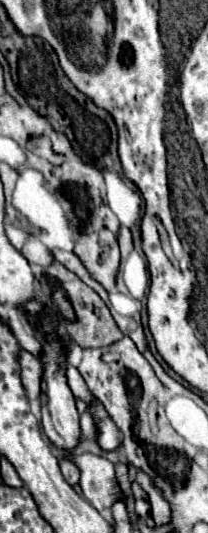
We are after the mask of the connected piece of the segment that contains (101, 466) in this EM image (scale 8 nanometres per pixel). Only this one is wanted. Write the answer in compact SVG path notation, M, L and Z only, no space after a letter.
M91 453L63 458L73 459L81 469L81 491L97 511L105 513L113 507L113 503L127 501L123 489L115 483L115 465L109 459Z

